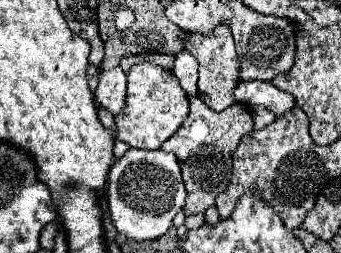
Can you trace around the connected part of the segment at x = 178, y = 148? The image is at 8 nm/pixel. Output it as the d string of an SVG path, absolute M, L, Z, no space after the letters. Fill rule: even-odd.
M188 95L188 99L190 99L188 119L162 145L162 149L174 153L180 163L182 179L188 191L184 213L196 215L212 207L216 195L220 195L228 187L230 169L232 169L232 153L240 145L240 139L254 129L254 125L252 125L252 109L246 103L234 103L232 107L218 113L206 107L198 95Z

